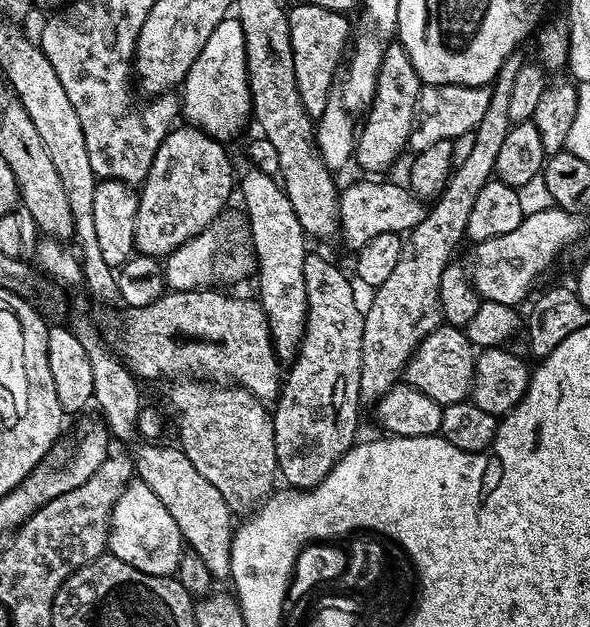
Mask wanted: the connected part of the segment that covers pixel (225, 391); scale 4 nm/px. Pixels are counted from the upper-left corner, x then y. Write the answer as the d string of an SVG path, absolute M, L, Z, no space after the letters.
M174 381L169 387L170 403L179 415L177 446L199 473L220 489L220 497L224 497L231 512L253 512L275 490L274 479L279 478L274 421L267 404L246 388L222 381Z

